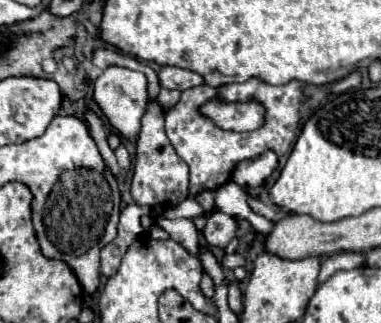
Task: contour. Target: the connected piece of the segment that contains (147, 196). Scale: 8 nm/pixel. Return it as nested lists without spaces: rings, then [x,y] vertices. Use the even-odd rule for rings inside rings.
[[[97,48],[95,54],[93,54],[93,64],[101,70],[109,68],[109,66],[123,66],[123,62],[129,62],[129,68],[131,70],[139,70],[147,76],[149,80],[149,96],[151,96],[151,102],[149,102],[149,108],[143,116],[143,126],[141,126],[141,134],[139,134],[139,140],[137,140],[137,160],[135,160],[135,166],[133,166],[133,178],[131,178],[131,194],[133,194],[133,200],[139,204],[139,206],[155,206],[155,204],[163,204],[163,206],[175,206],[183,200],[183,194],[179,192],[189,192],[189,168],[187,164],[175,154],[173,146],[169,144],[169,138],[165,134],[165,128],[163,128],[163,116],[161,116],[161,106],[157,104],[157,92],[159,92],[159,78],[157,74],[143,62],[131,58],[131,56],[123,56],[119,52],[111,52],[105,48]]]

